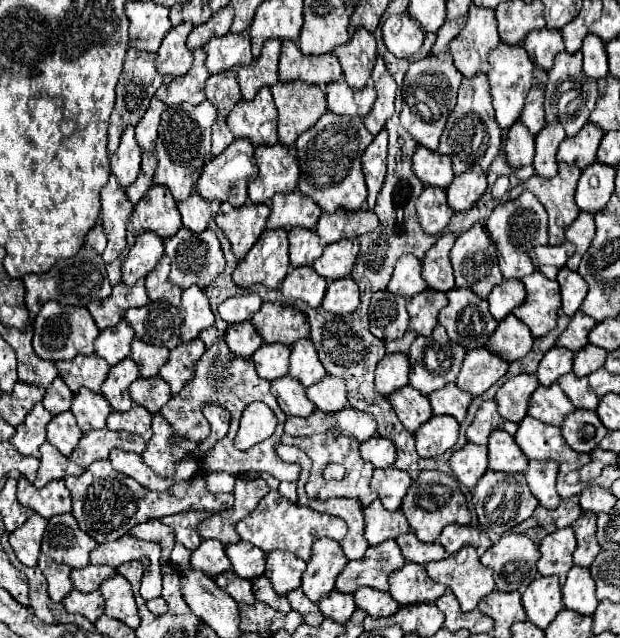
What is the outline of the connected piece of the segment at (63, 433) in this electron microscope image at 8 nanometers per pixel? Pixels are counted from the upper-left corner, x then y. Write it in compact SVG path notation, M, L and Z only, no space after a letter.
M71 410L61 412L57 416L53 416L53 420L47 426L47 440L63 454L69 456L73 452L73 448L79 444L83 432L79 430L75 416Z

